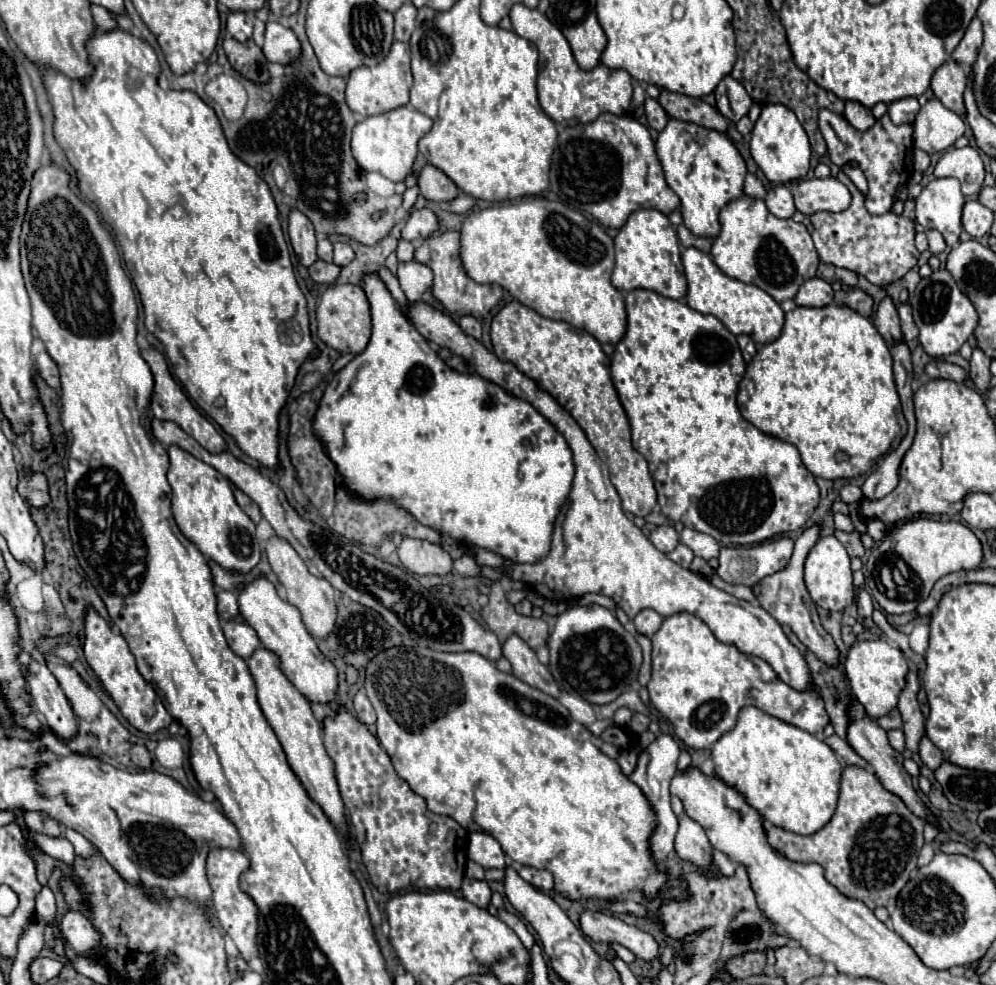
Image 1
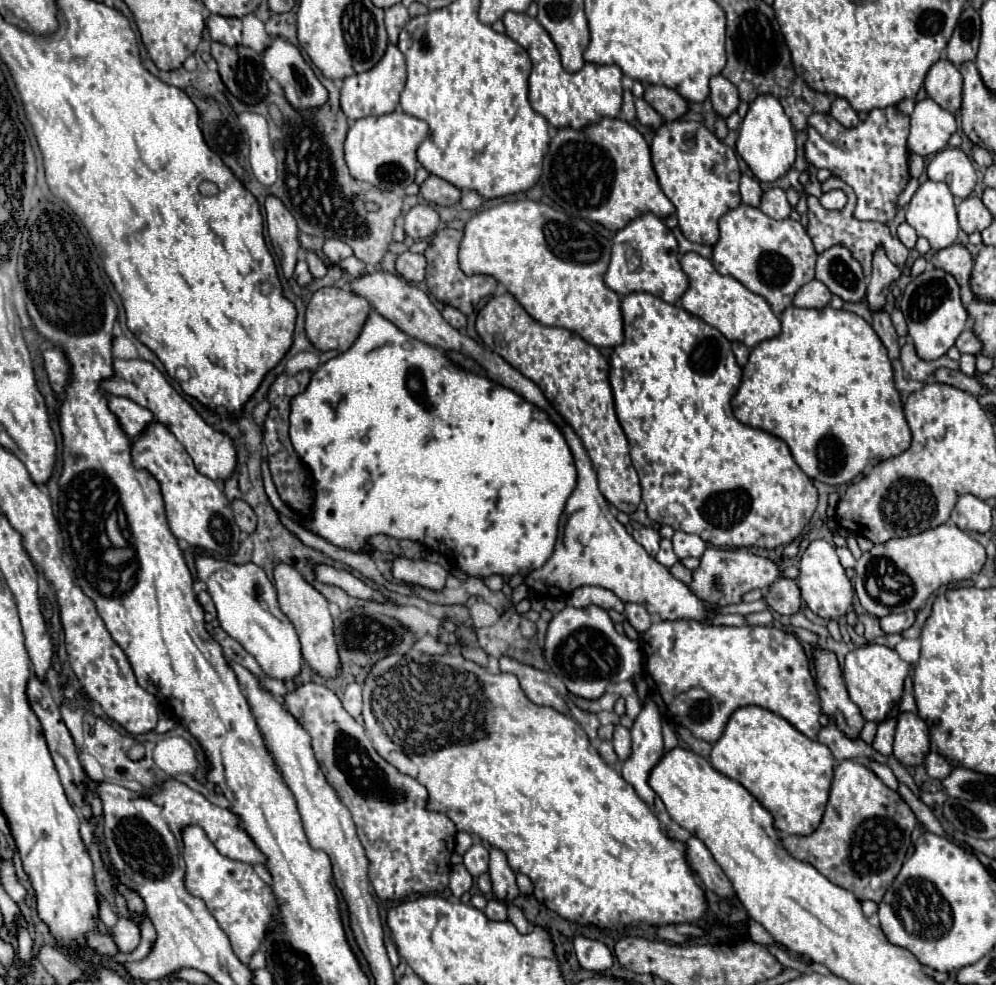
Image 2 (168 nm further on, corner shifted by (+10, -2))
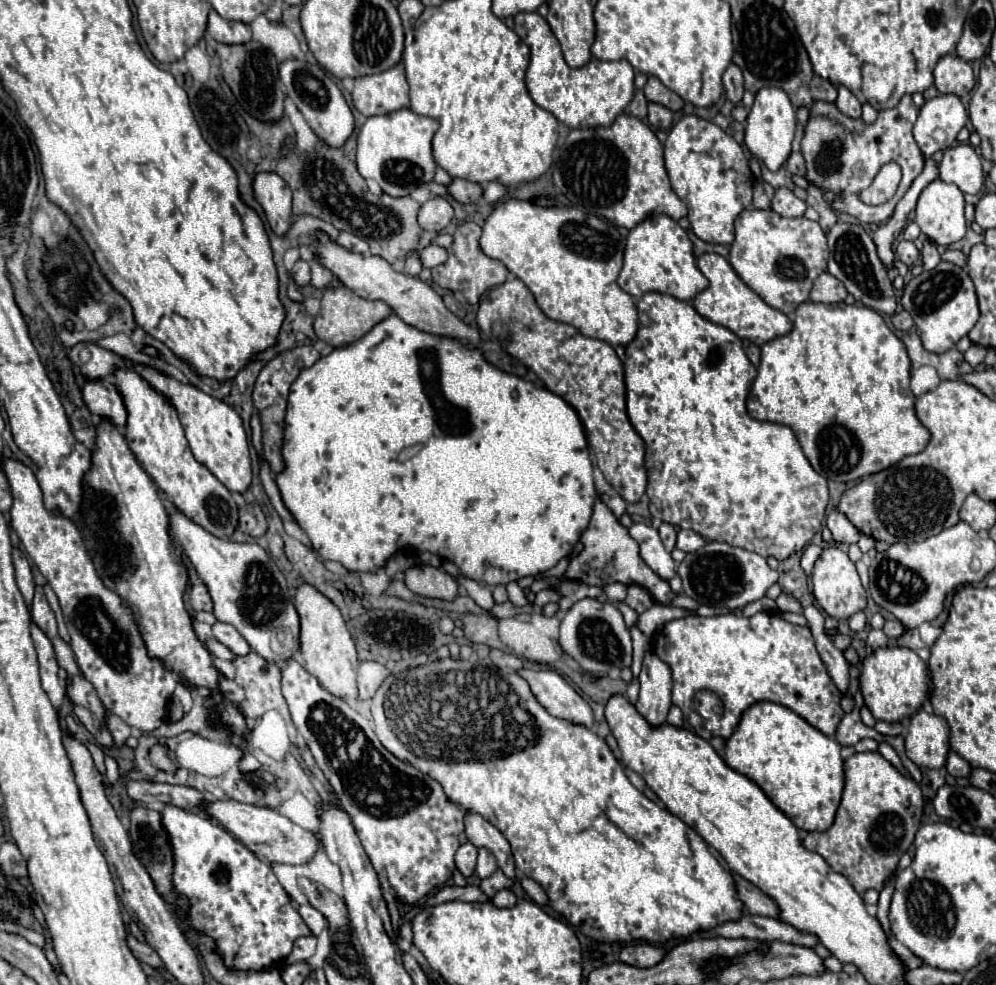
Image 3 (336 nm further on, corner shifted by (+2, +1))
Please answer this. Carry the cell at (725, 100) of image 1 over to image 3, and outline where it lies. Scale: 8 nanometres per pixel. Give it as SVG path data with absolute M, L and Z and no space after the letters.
M731 64L725 74L723 74L723 86L725 86L725 94L733 104L741 104L743 98L743 74L739 70L739 66Z

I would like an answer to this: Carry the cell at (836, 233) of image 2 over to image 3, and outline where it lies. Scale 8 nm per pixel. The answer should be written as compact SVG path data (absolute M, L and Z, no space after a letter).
M901 240L901 242L897 244L897 256L899 256L899 260L901 260L903 264L913 266L913 264L915 264L915 260L917 260L917 256L919 256L919 250L915 248L915 244L913 244L913 242Z

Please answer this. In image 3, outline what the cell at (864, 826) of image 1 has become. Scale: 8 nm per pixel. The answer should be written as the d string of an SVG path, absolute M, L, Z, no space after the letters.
M879 752L853 754L845 760L845 788L833 826L825 832L809 832L803 840L803 846L811 852L817 852L831 870L843 874L861 896L871 888L881 892L885 888L885 882L895 876L899 858L913 844L917 822L921 822L921 816L923 796L919 786L911 778L905 778L901 772L897 772Z

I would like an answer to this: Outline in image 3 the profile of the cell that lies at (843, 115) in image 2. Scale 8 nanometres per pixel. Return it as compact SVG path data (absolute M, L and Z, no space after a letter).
M839 86L839 96L835 106L849 118L861 118L861 102L845 86Z

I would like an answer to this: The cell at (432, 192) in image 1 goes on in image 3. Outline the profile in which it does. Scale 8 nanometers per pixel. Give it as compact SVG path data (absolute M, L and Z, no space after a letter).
M453 178L451 184L447 186L447 190L461 204L471 204L471 202L479 200L481 194L483 194L483 190L481 190L479 184L473 184L473 182L461 180L461 178Z

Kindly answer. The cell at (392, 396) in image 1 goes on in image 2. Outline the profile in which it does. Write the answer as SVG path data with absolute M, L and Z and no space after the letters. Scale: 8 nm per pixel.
M375 309L369 313L369 319L359 339L345 353L339 353L337 357L319 365L313 371L307 389L291 399L289 437L295 453L301 457L301 461L305 461L305 465L309 465L309 473L313 473L313 521L301 521L299 517L299 523L311 533L347 551L363 551L367 539L375 535L417 541L419 545L425 545L427 551L443 553L465 575L479 579L491 575L527 575L545 565L545 561L553 555L555 549L559 519L565 509L565 501L577 485L575 461L563 437L563 431L551 421L551 417L543 409L525 401L511 389L497 385L489 377L481 377L457 367L451 359L447 359L441 349L435 349L405 335L391 321L381 317Z

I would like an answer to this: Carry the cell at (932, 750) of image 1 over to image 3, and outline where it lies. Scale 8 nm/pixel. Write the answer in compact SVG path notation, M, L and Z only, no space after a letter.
M949 752L949 754L947 754L947 764L945 764L945 768L947 768L947 772L949 772L951 776L955 776L955 778L965 778L965 776L969 776L969 772L971 772L969 762L965 762L957 752Z

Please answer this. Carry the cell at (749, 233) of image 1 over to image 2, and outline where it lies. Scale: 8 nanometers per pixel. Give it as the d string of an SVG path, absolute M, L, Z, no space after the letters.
M739 205L719 221L721 237L713 247L713 265L721 275L731 275L749 291L761 295L779 317L793 305L793 295L815 277L817 251L805 227L793 219L775 221L757 207Z

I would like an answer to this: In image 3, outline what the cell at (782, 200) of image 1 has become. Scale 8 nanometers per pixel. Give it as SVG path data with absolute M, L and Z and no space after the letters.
M779 188L779 190L775 190L771 208L785 218L797 218L797 216L803 216L807 206L789 188Z

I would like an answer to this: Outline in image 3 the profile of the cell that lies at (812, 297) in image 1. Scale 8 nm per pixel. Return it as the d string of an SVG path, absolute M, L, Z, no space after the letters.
M823 272L811 288L811 302L835 304L835 302L843 302L845 296L847 296L845 286L841 286L841 282L827 272Z

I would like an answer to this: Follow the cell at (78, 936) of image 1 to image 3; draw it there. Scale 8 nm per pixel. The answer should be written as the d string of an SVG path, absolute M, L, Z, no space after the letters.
M133 936L131 938L127 938L127 944L129 944L129 948L131 948L131 952L133 952L133 956L137 958L137 960L141 960L141 962L145 962L145 964L149 964L151 968L159 968L159 966L163 966L163 962L161 962L161 958L159 958L159 954L149 946L149 944L141 944L139 940L135 940Z

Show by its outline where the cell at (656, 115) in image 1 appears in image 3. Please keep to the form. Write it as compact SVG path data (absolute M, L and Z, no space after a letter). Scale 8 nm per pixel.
M649 102L649 116L647 116L649 124L655 126L655 128L661 128L661 130L669 130L671 128L671 122L673 122L673 112L661 104L655 104L655 102Z

